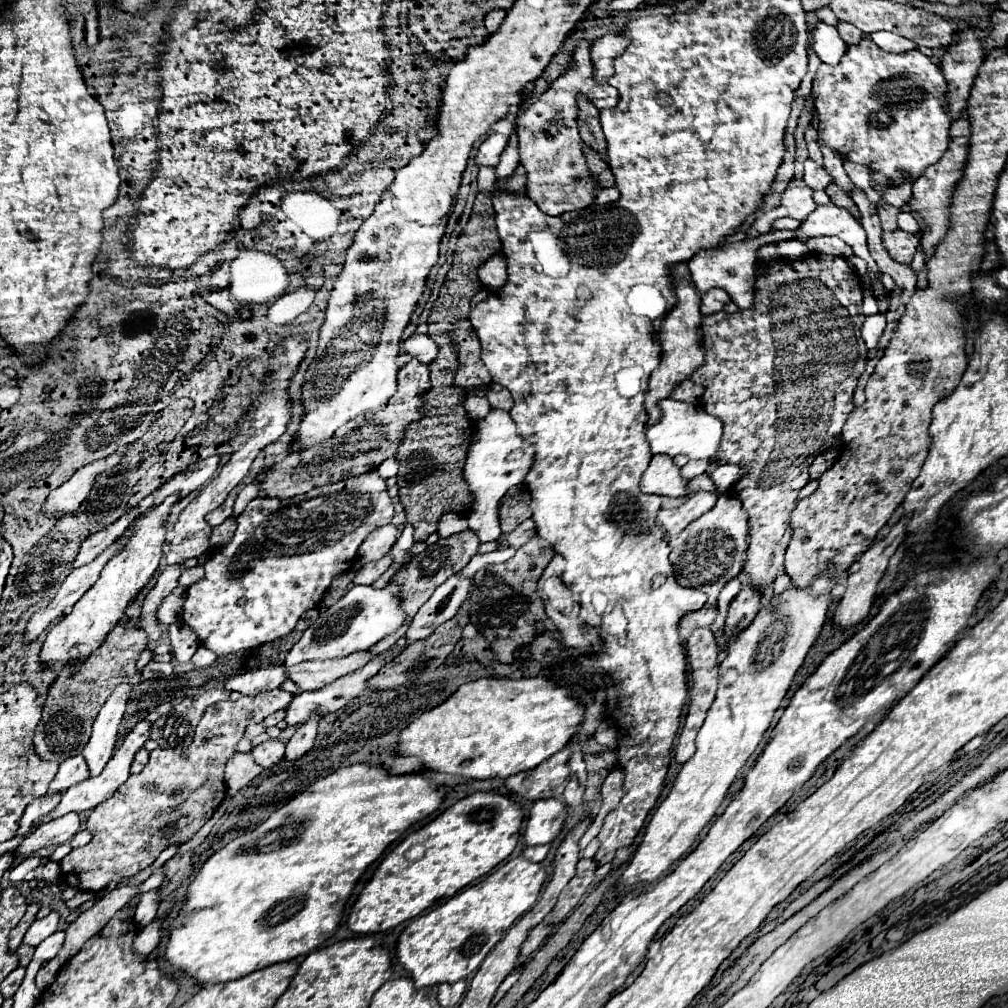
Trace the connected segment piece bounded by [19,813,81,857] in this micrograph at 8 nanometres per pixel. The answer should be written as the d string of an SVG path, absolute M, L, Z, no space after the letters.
M67 813L59 819L53 819L49 823L39 825L31 835L25 837L25 841L21 841L21 849L19 855L27 857L39 849L47 849L47 847L57 847L67 843L81 827L79 815L77 813Z

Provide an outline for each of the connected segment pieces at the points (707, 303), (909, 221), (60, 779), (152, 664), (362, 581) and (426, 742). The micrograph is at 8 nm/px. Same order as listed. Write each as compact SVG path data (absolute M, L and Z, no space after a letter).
M711 289L709 293L705 293L705 295L701 297L701 313L703 313L703 315L717 313L717 311L721 311L729 301L731 301L729 293L725 293L725 291L721 291L721 289Z
M901 211L901 213L899 213L899 229L907 231L907 233L917 233L919 225L917 225L917 221L913 219L913 215L911 215L911 213Z
M75 755L75 757L69 757L61 763L59 767L59 773L55 775L55 779L51 781L49 785L49 791L65 791L69 789L71 785L79 783L79 781L85 781L89 777L89 769L85 765L85 759L83 755Z
M149 661L145 665L145 669L141 671L141 677L143 679L153 679L153 677L169 677L171 675L171 663L161 663L155 661Z
M383 557L383 559L379 559L379 561L375 561L375 563L367 563L357 575L355 575L355 579L353 579L354 585L372 585L389 569L389 557Z
M487 677L487 679L477 679L471 683L461 685L447 701L443 701L441 705L423 711L415 721L411 721L405 729L401 729L399 733L399 741L395 743L393 751L401 757L417 757L423 763L423 771L435 771L435 773L449 773L449 775L463 775L463 777L471 777L471 779L507 779L515 773L521 771L529 771L533 767L537 767L539 763L543 763L545 759L549 759L551 755L555 755L557 751L563 749L563 745L577 733L577 727L583 721L583 705L579 701L575 701L565 689L553 685L551 681L543 679L543 677L535 677L535 679L503 679L503 677Z

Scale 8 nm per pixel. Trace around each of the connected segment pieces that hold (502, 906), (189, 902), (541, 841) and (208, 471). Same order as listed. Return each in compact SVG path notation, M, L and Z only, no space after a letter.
M515 857L499 865L483 881L467 885L437 909L411 921L397 939L397 959L411 973L415 987L457 983L469 977L507 929L533 907L547 871L539 863Z
M365 763L359 765L351 765L351 767L341 767L335 773L319 779L315 785L311 785L307 791L295 795L293 799L289 799L287 805L283 805L281 809L277 809L267 821L263 821L261 825L257 825L255 829L247 829L243 835L235 837L233 841L229 841L223 849L215 851L195 873L195 877L191 879L191 883L187 885L187 893L185 899L181 901L181 917L179 917L179 927L175 927L165 943L165 955L163 961L171 967L171 971L181 973L181 977L189 977L199 985L215 985L215 983L225 983L225 981L235 981L241 979L253 971L265 969L269 965L281 963L281 961L291 961L297 959L301 955L311 953L315 947L319 947L323 941L327 941L333 933L335 927L341 919L341 911L353 891L353 885L357 883L357 879L363 875L363 871L367 869L367 865L371 865L389 843L393 843L399 835L403 835L403 831L413 825L415 821L425 819L427 815L431 815L443 799L443 789L437 789L433 783L429 783L421 773L411 773L411 775L387 775L383 773L381 767L369 767Z
M545 799L535 801L527 815L527 827L525 827L525 845L547 845L551 843L557 833L561 831L567 817L565 803L559 799Z
M217 455L207 457L207 459L203 459L203 461L195 463L195 465L189 465L185 471L177 473L171 481L167 481L167 483L159 489L159 493L155 495L153 505L161 503L161 501L163 501L167 495L171 495L171 493L179 493L181 497L185 497L185 495L189 495L191 491L203 487L203 485L211 479L211 475L215 473L217 465L219 465L219 457L217 457Z

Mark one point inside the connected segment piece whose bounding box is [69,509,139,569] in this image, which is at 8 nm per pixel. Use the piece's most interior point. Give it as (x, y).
(97, 543)

